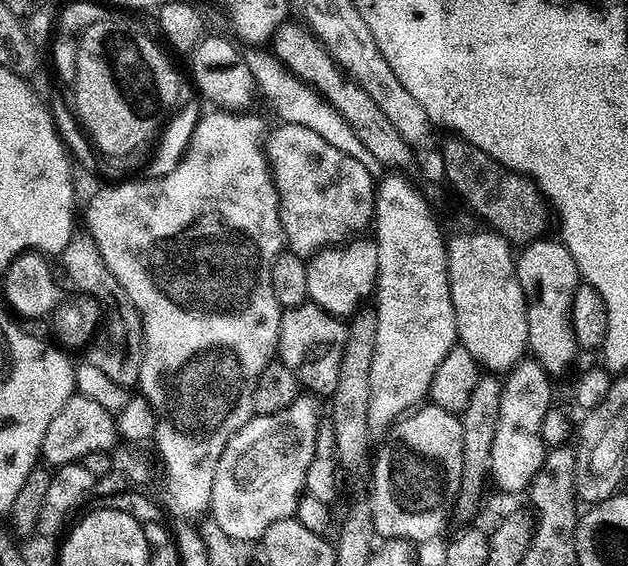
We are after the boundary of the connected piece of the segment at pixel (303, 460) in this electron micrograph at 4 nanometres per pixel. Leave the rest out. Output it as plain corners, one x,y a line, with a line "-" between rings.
301,395
285,411
252,417
249,423
245,423
245,427
241,427
241,431
233,435
233,439
229,439
225,451
221,451
221,459
217,463
217,475
213,475
209,517
236,543
258,542
265,535
265,531
269,531
269,527
277,523
277,519
295,515
295,508
307,484
309,459
313,459
317,427
321,420
321,414
315,410
314,403
316,404
310,396

